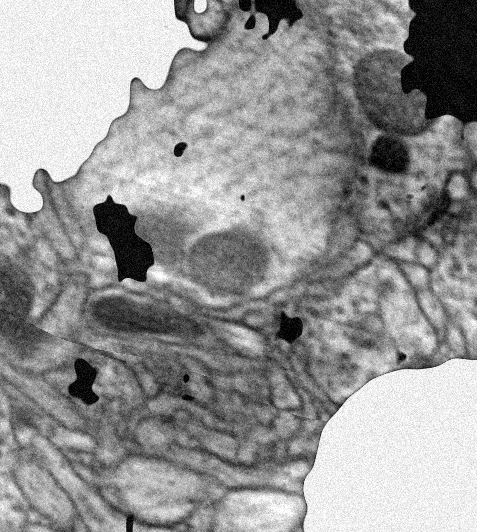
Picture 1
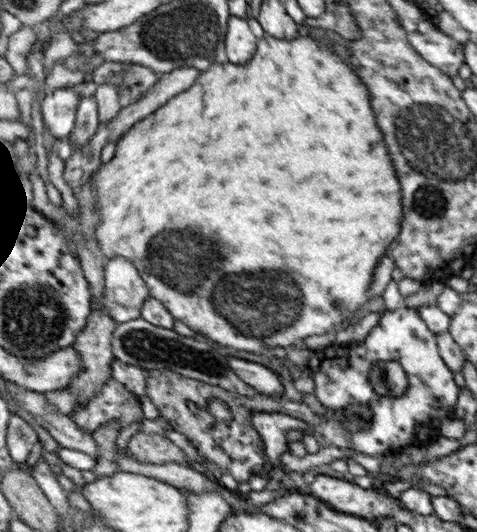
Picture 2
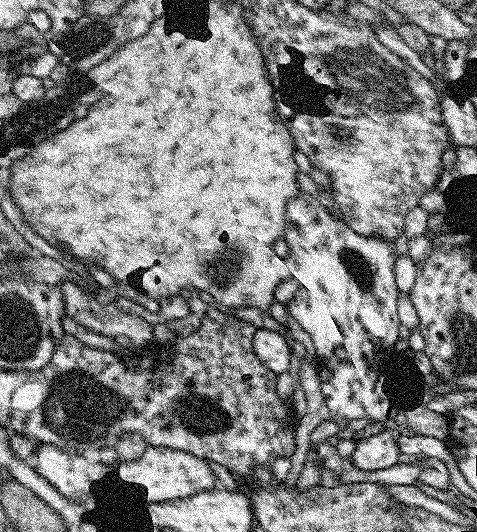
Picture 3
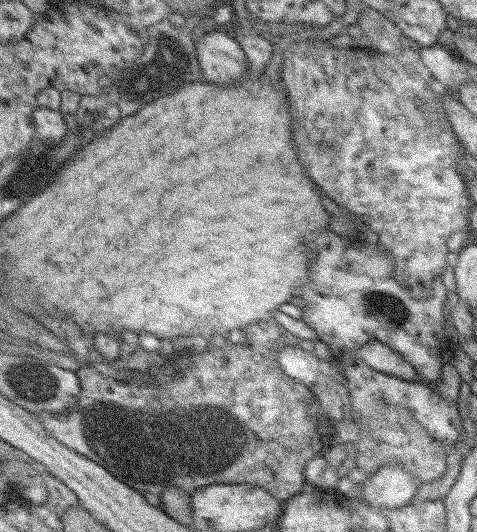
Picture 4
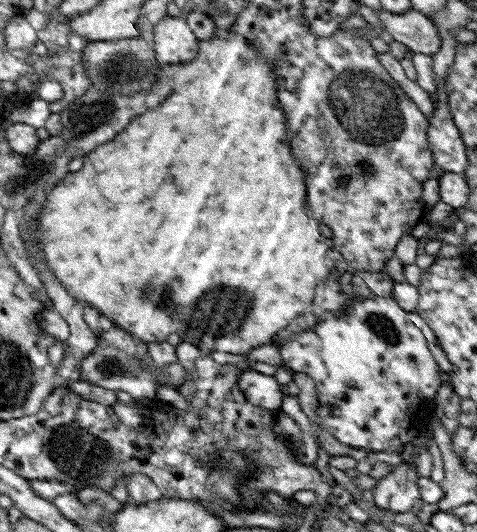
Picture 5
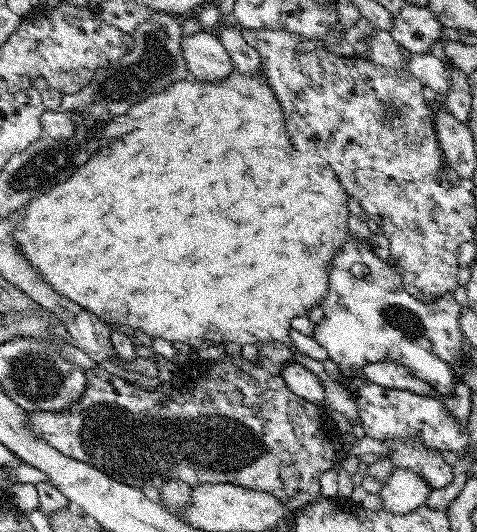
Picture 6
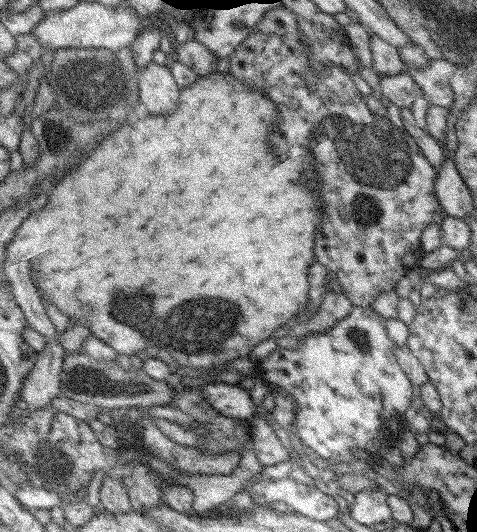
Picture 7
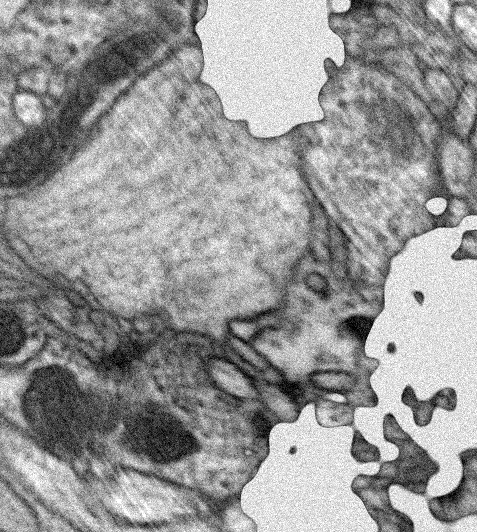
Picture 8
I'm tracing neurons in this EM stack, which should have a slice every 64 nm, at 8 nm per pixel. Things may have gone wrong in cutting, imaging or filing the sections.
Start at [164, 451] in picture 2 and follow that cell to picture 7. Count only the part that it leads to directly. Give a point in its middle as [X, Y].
[115, 497]

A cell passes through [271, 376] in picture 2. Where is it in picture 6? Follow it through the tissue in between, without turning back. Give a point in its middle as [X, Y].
[303, 383]

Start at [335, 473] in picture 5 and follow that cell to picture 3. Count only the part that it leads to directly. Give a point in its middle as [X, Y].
[406, 474]

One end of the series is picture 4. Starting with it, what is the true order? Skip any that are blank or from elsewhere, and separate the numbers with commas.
4, 6, 8, 3, 5, 7, 1, 2

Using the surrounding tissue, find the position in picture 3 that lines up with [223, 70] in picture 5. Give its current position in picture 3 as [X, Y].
[224, 22]

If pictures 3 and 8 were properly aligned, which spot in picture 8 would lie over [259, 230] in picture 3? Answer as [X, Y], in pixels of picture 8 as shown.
[256, 298]

